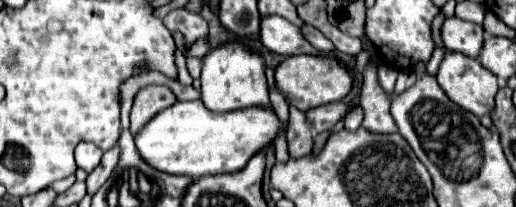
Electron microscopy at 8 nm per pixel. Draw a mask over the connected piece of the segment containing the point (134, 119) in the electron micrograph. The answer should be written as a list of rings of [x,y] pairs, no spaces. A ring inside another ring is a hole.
[[[149,84],[143,86],[133,100],[133,110],[131,110],[131,134],[139,132],[157,112],[163,108],[175,104],[177,98],[167,86],[157,86]]]

